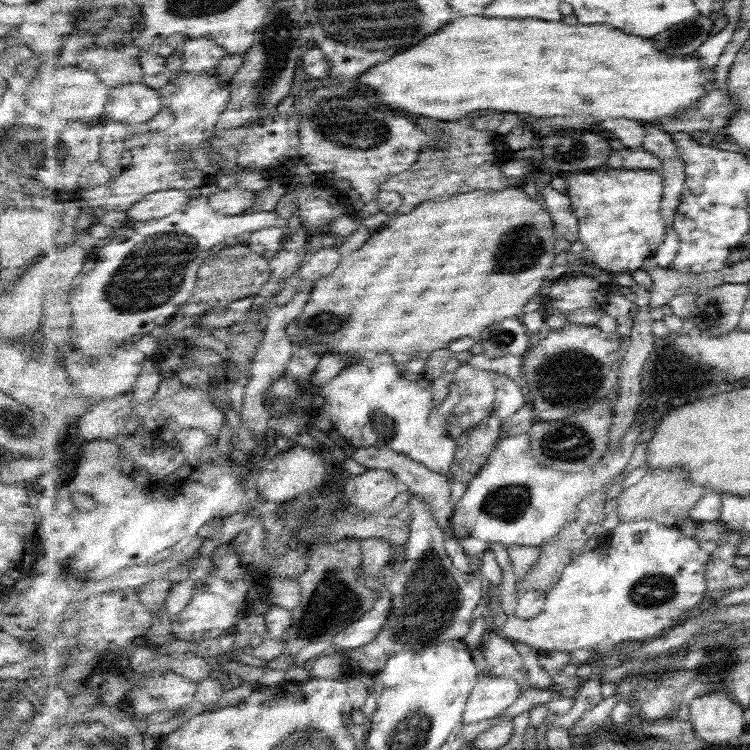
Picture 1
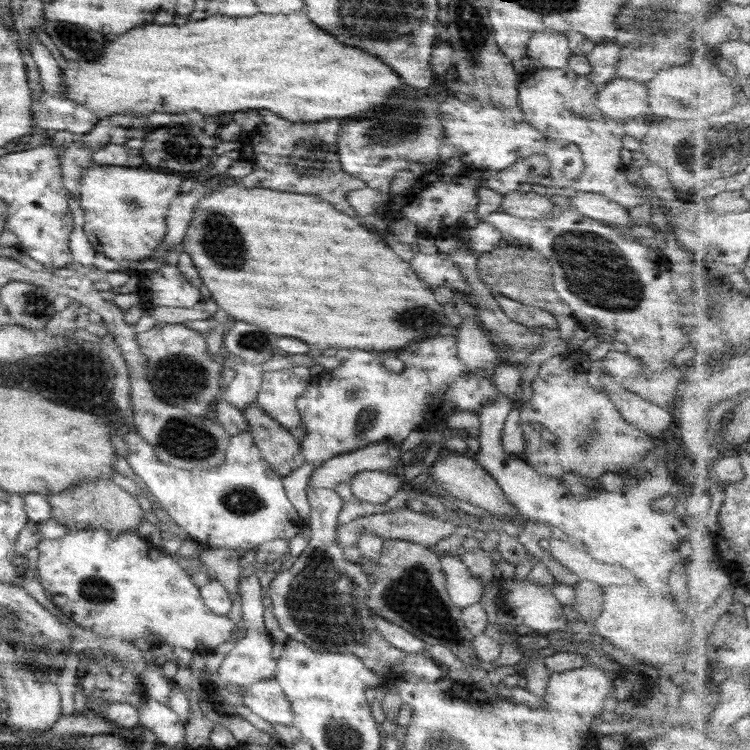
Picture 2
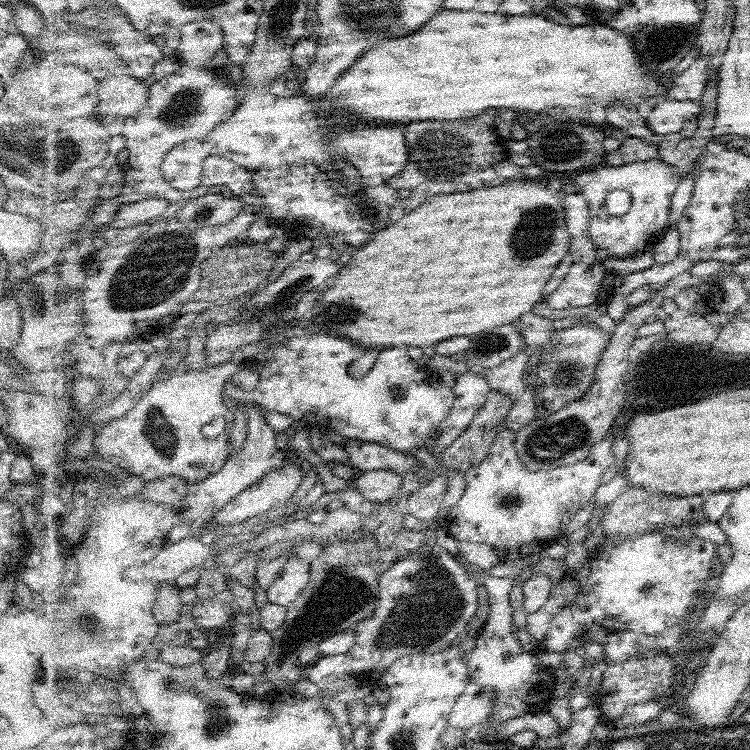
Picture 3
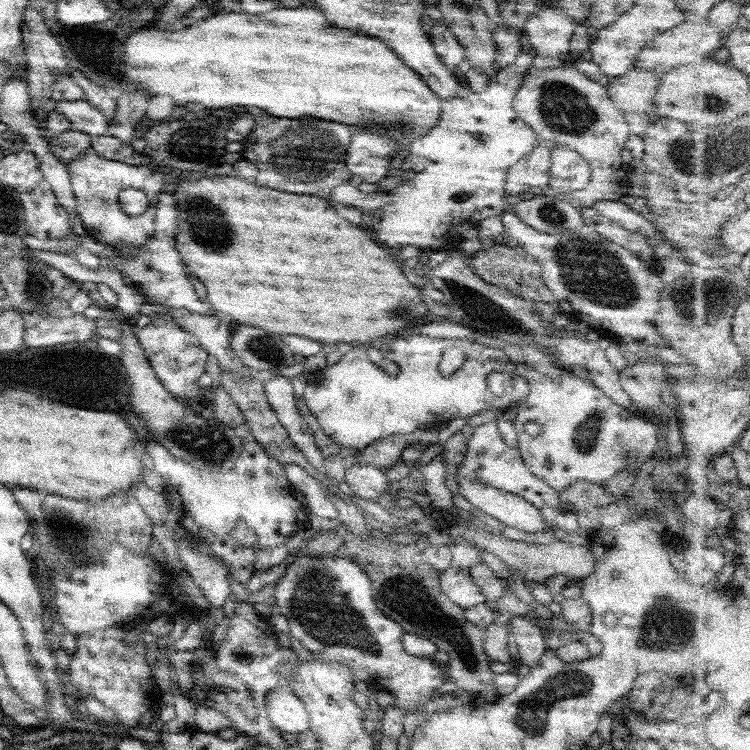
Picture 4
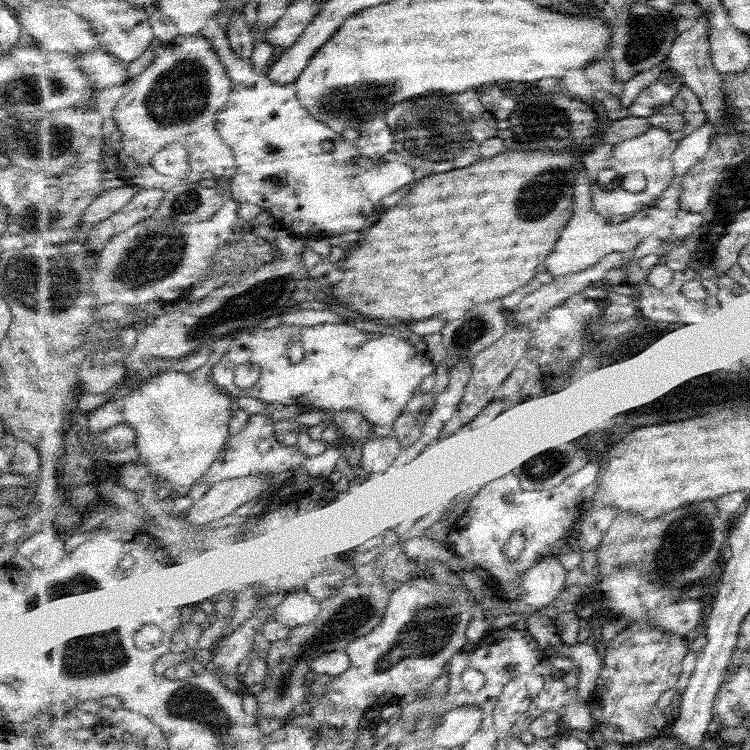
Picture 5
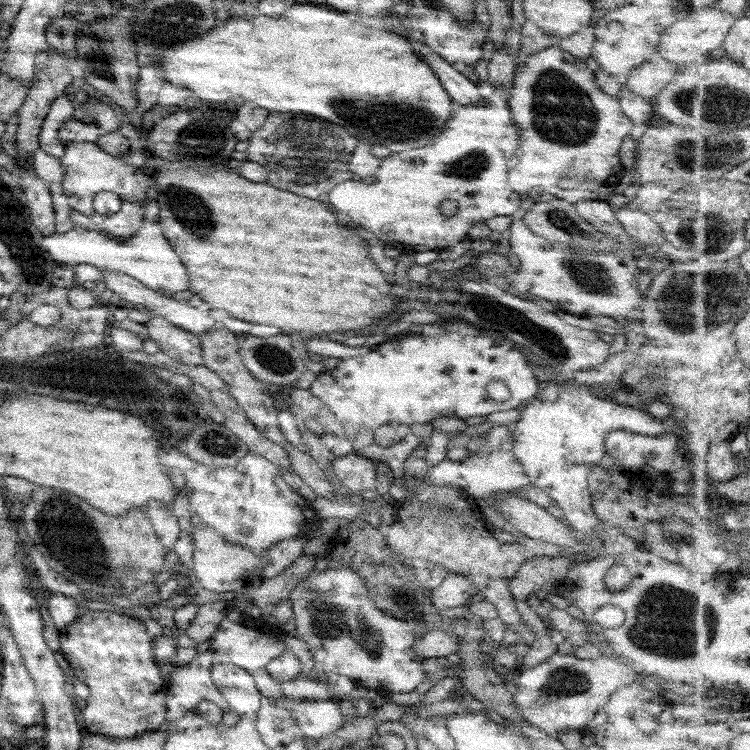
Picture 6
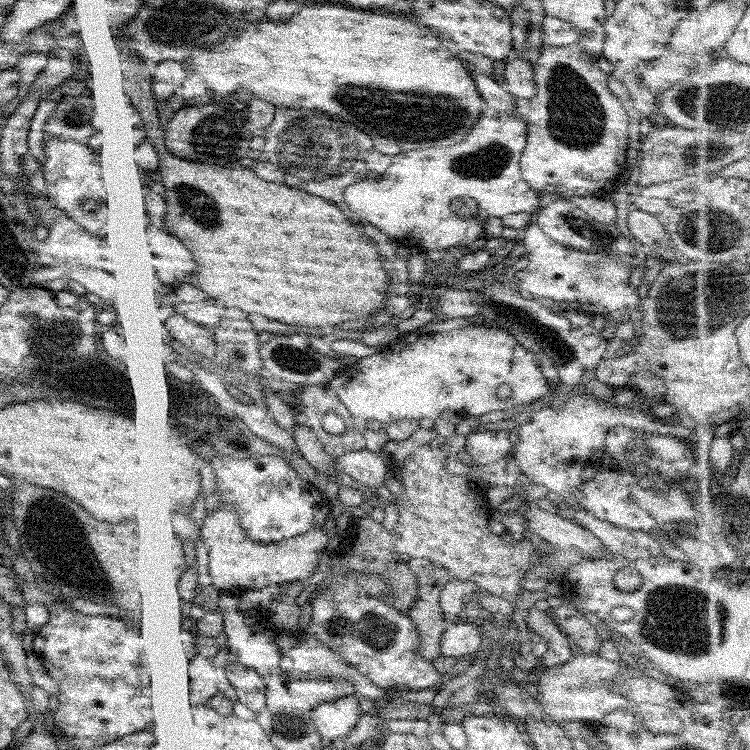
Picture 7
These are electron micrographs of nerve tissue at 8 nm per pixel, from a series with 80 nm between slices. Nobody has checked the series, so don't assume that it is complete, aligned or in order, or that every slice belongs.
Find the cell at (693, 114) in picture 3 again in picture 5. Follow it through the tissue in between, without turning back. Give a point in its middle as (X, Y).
(651, 98)

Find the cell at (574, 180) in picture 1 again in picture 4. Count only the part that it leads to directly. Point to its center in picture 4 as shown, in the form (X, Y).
(95, 181)

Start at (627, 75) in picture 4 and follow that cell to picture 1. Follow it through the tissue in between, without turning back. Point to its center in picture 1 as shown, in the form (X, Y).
(134, 105)

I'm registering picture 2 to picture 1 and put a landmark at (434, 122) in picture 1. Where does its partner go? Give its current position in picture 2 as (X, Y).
(315, 122)

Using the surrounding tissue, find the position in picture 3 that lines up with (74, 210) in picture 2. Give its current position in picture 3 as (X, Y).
(675, 210)

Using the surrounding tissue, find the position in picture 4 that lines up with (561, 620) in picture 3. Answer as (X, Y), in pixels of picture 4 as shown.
(188, 620)

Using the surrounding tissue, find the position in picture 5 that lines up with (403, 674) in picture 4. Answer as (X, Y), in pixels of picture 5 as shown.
(353, 691)

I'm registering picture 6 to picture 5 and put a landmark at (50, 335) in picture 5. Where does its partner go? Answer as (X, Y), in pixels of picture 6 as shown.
(693, 349)

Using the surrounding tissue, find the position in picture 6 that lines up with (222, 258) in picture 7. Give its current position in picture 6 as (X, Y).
(207, 260)

